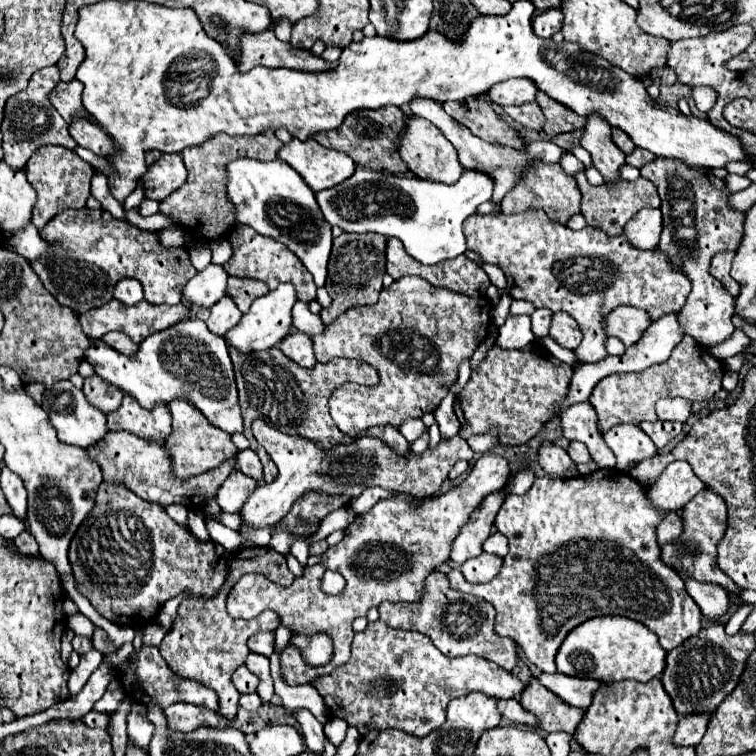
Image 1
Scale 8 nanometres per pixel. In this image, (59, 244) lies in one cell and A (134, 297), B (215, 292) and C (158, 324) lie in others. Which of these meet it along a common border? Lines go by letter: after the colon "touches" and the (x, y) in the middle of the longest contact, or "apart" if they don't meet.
A: touches (131, 278)
B: touches (185, 284)
C: touches (161, 304)

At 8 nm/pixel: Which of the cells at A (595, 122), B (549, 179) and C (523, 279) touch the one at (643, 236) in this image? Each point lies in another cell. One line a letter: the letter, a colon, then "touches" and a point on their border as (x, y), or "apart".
A: apart
B: apart
C: touches (636, 246)

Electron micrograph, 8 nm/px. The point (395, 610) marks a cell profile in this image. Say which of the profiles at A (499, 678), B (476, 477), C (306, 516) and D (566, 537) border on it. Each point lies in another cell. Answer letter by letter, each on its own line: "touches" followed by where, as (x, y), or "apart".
A: touches (441, 650)
B: touches (414, 600)
C: apart
D: touches (487, 602)

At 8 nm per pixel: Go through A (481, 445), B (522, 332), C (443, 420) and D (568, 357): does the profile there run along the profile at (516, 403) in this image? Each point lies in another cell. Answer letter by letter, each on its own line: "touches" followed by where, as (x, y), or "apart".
A: touches (488, 432)
B: touches (514, 348)
C: touches (455, 414)
D: touches (555, 356)

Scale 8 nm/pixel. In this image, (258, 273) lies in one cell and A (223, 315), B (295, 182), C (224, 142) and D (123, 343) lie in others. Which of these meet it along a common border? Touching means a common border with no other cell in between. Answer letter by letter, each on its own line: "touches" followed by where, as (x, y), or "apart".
A: apart
B: touches (284, 247)
C: touches (230, 230)
D: apart

